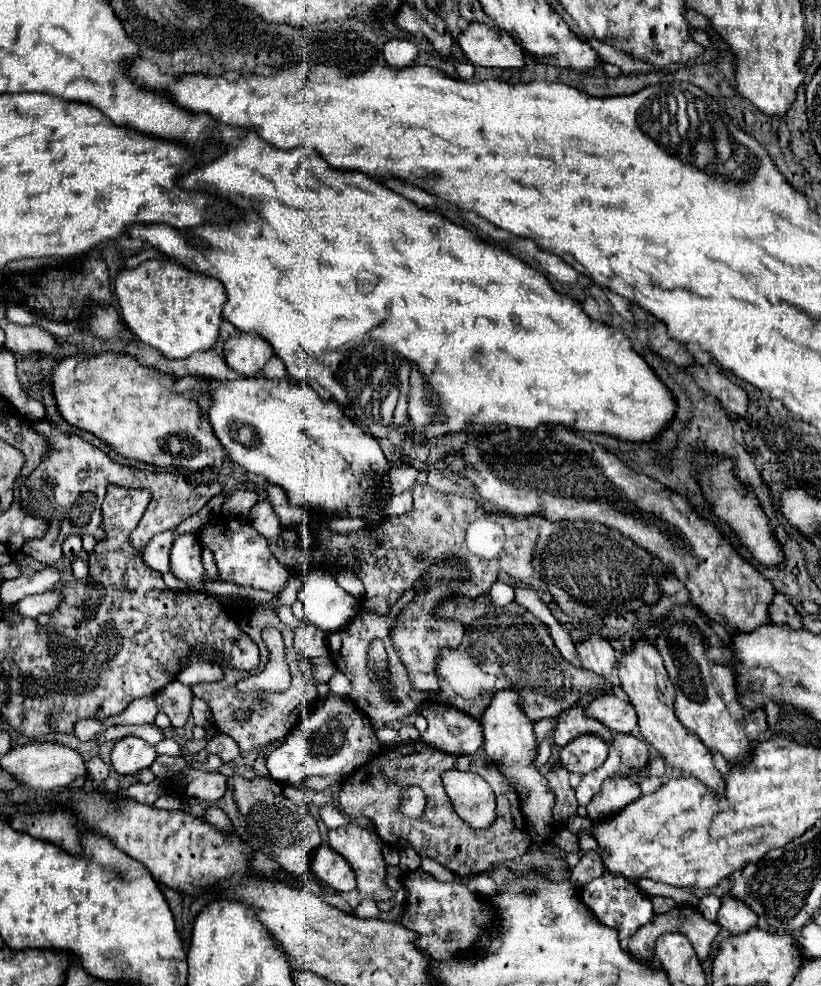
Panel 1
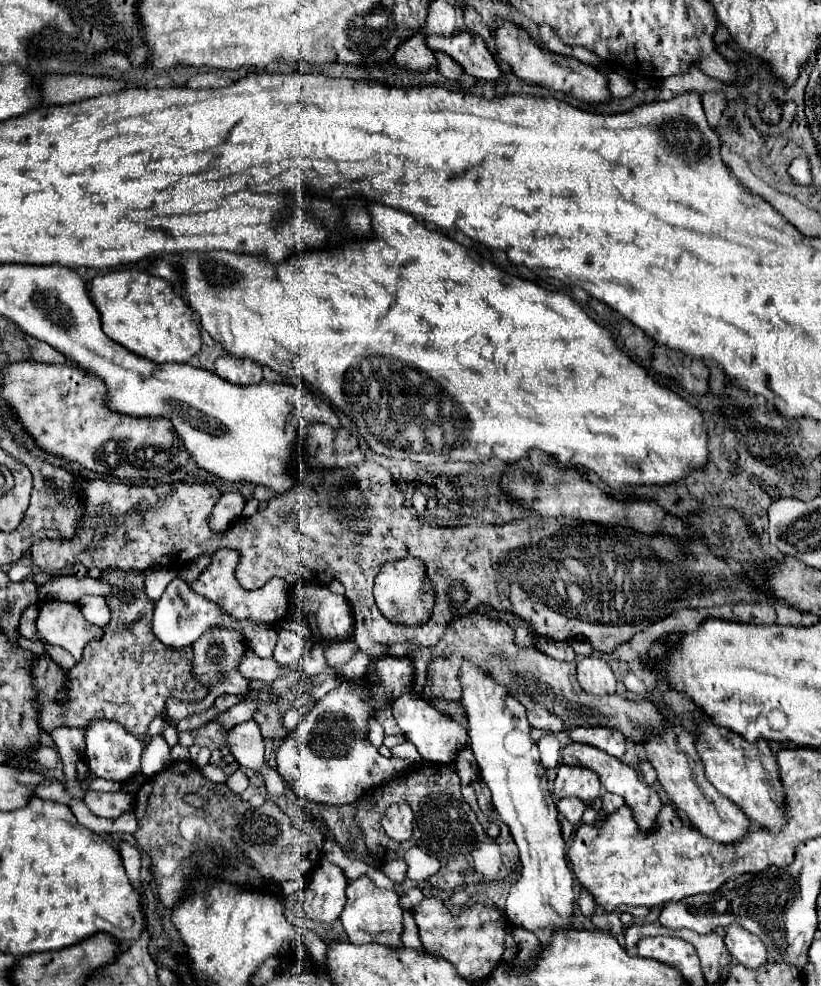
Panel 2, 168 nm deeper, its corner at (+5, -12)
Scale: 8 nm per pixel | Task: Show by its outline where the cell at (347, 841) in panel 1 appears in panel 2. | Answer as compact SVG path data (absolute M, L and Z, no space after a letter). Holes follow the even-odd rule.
M361 876L347 886L347 904L341 914L341 922L345 926L347 938L355 944L381 944L393 950L403 948L403 910L399 906L399 896L395 890L377 888L367 876Z

